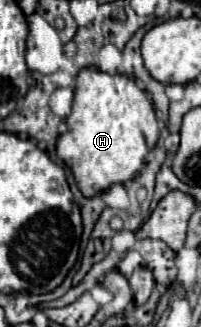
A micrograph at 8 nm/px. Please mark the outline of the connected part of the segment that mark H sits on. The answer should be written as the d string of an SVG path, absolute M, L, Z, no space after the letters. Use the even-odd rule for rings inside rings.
M93 67L79 71L73 109L65 123L67 131L57 139L57 155L71 167L77 187L85 197L99 195L113 183L133 179L143 167L143 157L159 139L155 109L135 79L121 73L103 73Z

